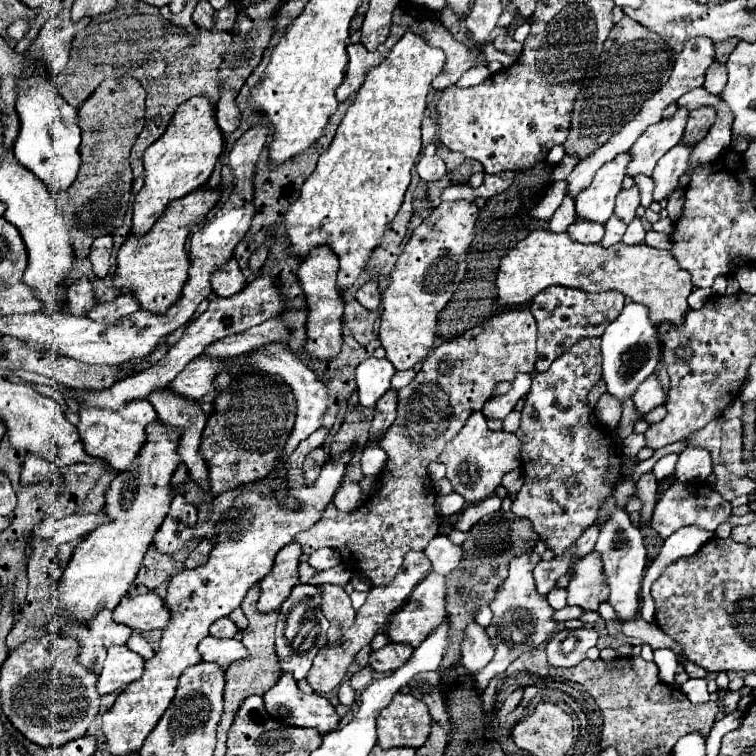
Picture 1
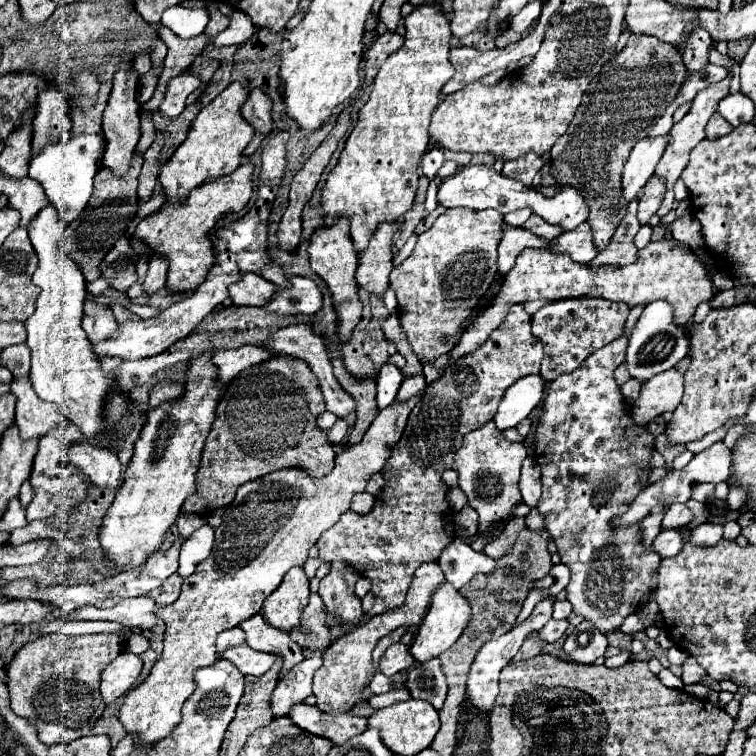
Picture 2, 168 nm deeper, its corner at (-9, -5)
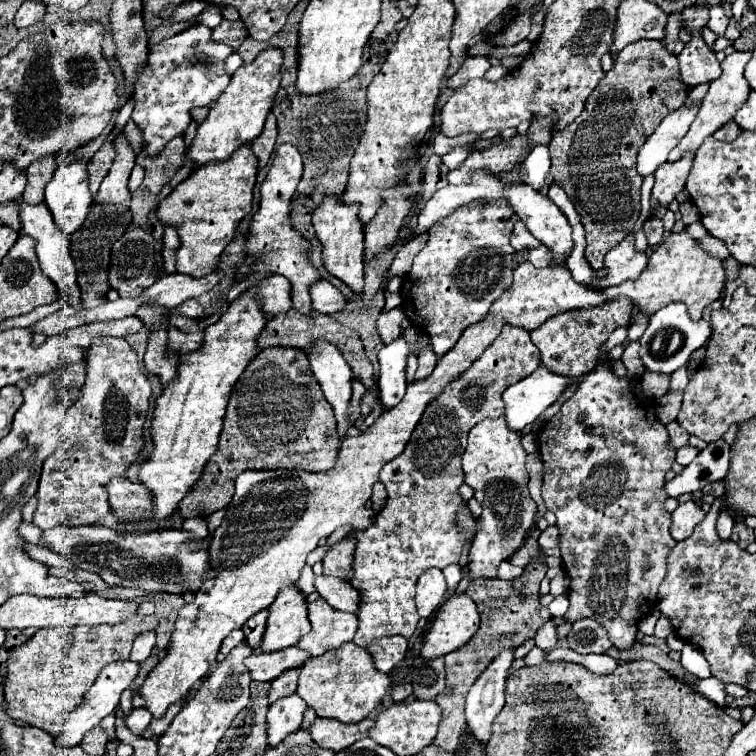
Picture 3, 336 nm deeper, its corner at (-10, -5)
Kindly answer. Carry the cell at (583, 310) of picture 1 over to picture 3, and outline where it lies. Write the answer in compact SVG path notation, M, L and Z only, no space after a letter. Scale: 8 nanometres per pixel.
M616 297L590 309L568 311L548 319L544 325L534 329L530 337L532 337L532 343L540 349L542 363L548 369L554 369L554 373L560 373L564 377L578 379L580 375L586 375L596 367L600 359L600 345L608 339L608 335L618 327L630 325L632 307L634 305L628 297Z

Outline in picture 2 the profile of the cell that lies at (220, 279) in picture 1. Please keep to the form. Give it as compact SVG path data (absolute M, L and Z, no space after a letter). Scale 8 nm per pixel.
M247 273L237 283L229 285L229 297L233 299L233 305L261 307L271 299L275 289L277 287L271 281L263 279L261 275Z

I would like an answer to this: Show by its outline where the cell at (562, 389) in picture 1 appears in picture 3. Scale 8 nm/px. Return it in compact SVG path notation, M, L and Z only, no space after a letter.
M600 361L598 367L588 373L582 383L578 385L578 391L574 393L574 397L570 397L568 401L562 403L560 411L544 425L544 429L538 433L538 449L544 461L544 483L542 483L542 499L548 507L548 511L552 511L558 519L556 527L560 529L560 551L562 551L562 561L564 561L564 569L566 575L570 577L570 587L568 587L568 599L570 599L570 607L564 613L564 621L574 623L586 617L592 617L596 621L600 621L604 625L604 629L608 631L608 639L614 643L616 649L630 649L636 643L636 633L638 633L638 623L642 617L646 617L658 601L658 587L666 577L666 559L668 553L674 549L676 541L670 537L670 525L672 525L672 517L666 511L664 503L668 499L668 493L664 491L666 485L666 473L672 469L674 457L676 457L676 449L670 447L668 441L668 433L666 427L658 421L656 417L656 403L652 399L648 399L646 395L642 395L640 389L640 379L638 377L616 377L610 369L610 361Z

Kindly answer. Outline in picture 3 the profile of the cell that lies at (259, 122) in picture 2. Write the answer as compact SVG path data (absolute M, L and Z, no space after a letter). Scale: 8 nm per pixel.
M270 113L266 117L264 131L252 141L252 151L258 157L258 169L262 169L268 163L268 159L274 151L274 143L276 143L276 117Z

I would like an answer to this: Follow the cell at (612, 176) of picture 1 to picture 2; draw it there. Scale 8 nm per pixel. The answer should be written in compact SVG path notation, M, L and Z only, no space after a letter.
M655 137L655 139L641 139L631 151L629 161L623 169L623 199L633 201L637 197L637 191L647 183L647 179L653 175L655 165L659 163L659 157L663 155L663 149L667 145L667 137Z

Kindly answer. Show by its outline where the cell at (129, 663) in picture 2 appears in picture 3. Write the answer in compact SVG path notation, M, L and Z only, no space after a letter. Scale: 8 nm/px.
M120 661L120 663L116 663L116 665L108 665L108 669L104 669L104 671L100 673L100 677L96 679L96 683L94 683L94 685L88 689L88 693L84 695L84 703L78 705L78 707L68 715L68 719L66 719L66 725L68 725L68 727L66 727L66 731L54 737L56 745L58 745L58 747L68 747L68 749L74 747L74 745L78 745L78 743L82 741L84 733L88 733L90 729L94 729L106 715L110 715L110 713L114 711L114 707L116 707L118 701L120 701L122 691L134 681L136 673L138 673L138 665L132 663L132 661Z

